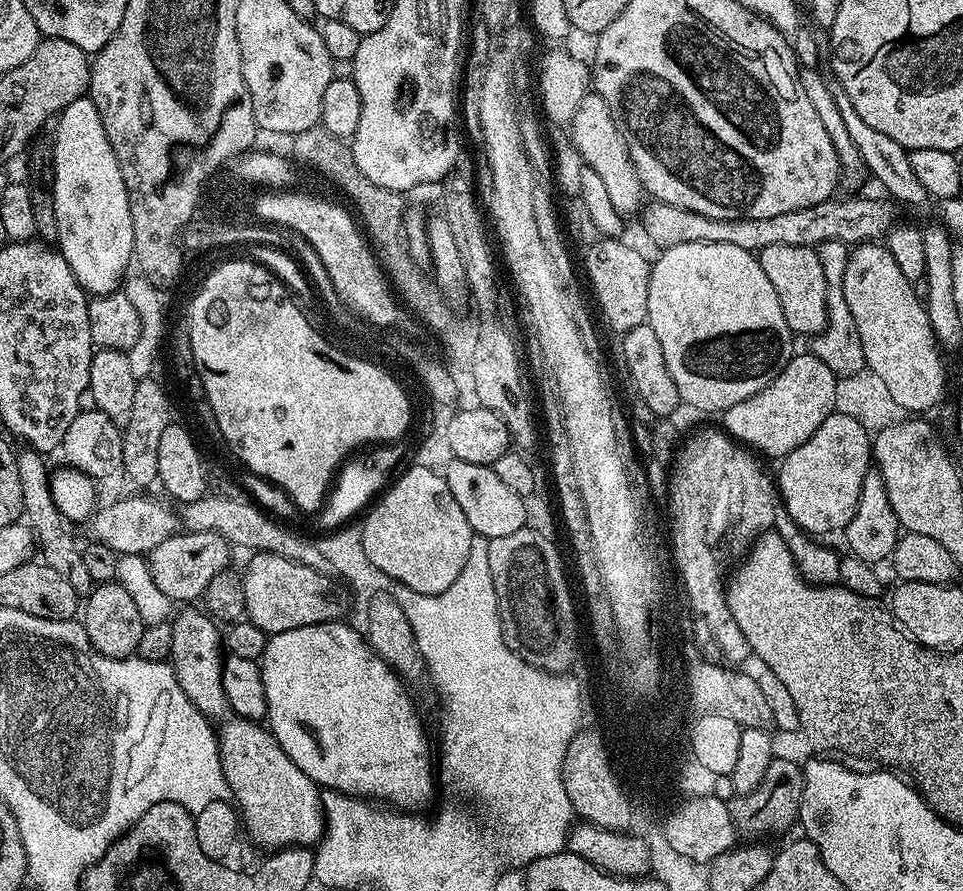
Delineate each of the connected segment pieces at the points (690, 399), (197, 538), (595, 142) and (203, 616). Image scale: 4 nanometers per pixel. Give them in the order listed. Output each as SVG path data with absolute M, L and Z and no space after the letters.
M686 242L682 246L670 246L659 253L660 257L652 264L650 274L650 294L648 295L647 323L654 330L659 344L662 345L662 355L666 358L666 370L670 370L670 378L674 378L674 386L678 386L678 394L685 405L701 408L704 412L723 414L727 408L758 394L768 383L791 362L794 355L792 340L794 334L790 326L786 326L786 314L782 314L782 302L778 302L778 290L766 278L759 259L753 253L742 250L742 246L730 246L718 242Z
M180 530L175 536L166 538L166 542L158 542L158 546L154 546L152 552L147 553L146 559L154 583L168 599L173 602L196 602L203 597L206 586L210 586L210 578L229 567L228 551L228 541L216 532Z
M594 90L582 98L582 106L574 114L570 125L572 144L578 155L584 159L583 163L602 178L606 190L610 194L610 202L614 202L614 210L625 218L631 218L641 208L646 200L644 185L641 184L634 162L630 158L628 148L624 145L622 134L612 117L610 106Z
M188 606L185 612L177 611L172 625L172 655L170 663L176 669L176 677L182 686L184 693L195 702L200 711L209 718L217 718L216 716L229 715L228 699L222 688L222 666L226 655L225 649L222 647L222 632L218 627L217 621L208 615L207 611L201 610L196 606Z

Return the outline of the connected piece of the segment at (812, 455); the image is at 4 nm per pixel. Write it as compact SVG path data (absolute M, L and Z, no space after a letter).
M833 410L805 444L779 461L778 496L783 511L784 508L788 511L802 533L816 538L824 538L827 532L843 533L858 510L862 482L874 464L872 441L873 437L862 425Z

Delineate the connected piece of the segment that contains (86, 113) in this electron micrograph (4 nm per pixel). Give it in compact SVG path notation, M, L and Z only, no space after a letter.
M90 98L70 102L70 106L60 111L55 124L56 141L51 141L50 144L54 166L54 182L51 190L54 198L54 214L58 218L58 251L66 258L70 270L74 270L74 278L78 278L85 293L105 296L121 287L129 271L128 263L131 265L134 260L131 252L134 229L126 182L122 178L118 158L114 158L110 138L106 138L102 118L98 118L98 106L94 106Z

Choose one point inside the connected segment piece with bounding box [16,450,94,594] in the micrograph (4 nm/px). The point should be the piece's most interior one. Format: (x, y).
(51, 530)

